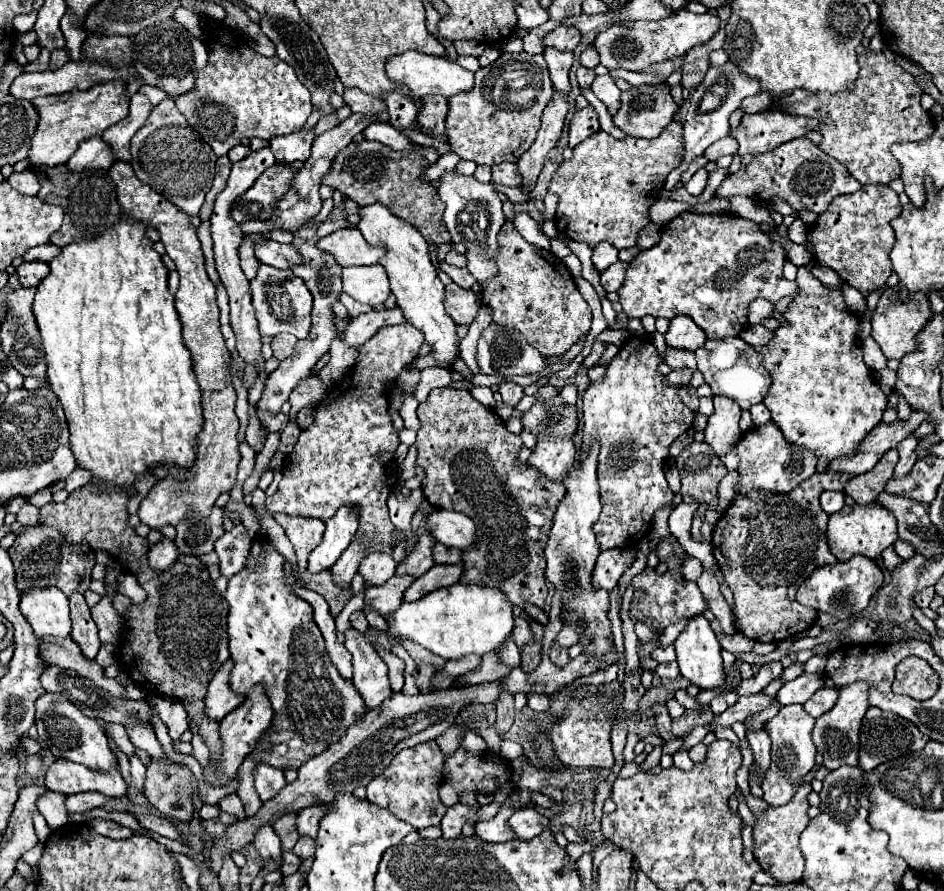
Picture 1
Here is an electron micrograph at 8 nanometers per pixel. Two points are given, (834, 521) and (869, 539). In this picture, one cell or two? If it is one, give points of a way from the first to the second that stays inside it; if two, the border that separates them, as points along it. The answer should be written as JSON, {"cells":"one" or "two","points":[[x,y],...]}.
{"cells":"one","points":[[855,534],[865,538]]}

